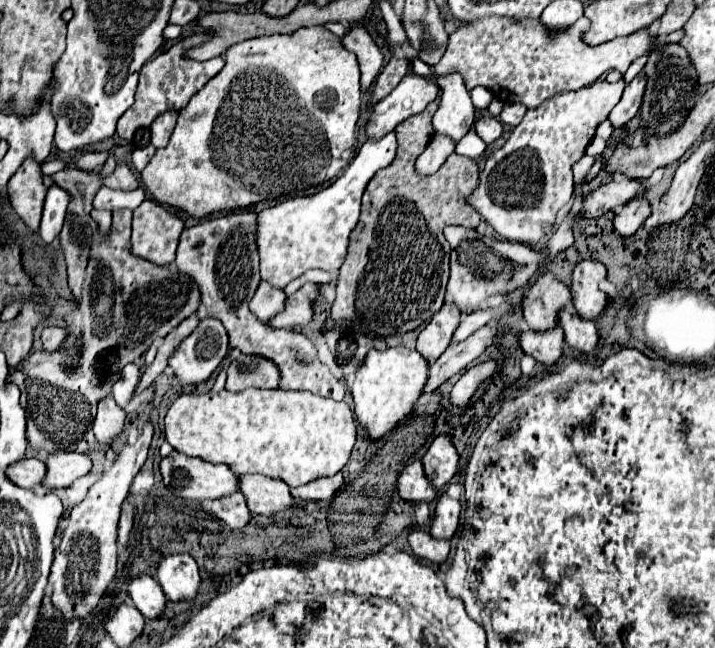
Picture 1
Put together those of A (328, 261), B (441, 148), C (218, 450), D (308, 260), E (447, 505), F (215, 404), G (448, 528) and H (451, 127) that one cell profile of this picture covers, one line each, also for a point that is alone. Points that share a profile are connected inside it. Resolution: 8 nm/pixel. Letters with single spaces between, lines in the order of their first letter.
A D
B
C F
E G
H

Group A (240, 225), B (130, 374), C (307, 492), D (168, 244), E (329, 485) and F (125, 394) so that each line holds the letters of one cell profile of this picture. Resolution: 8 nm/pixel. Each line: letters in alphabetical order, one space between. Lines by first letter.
A
B F
C E
D

